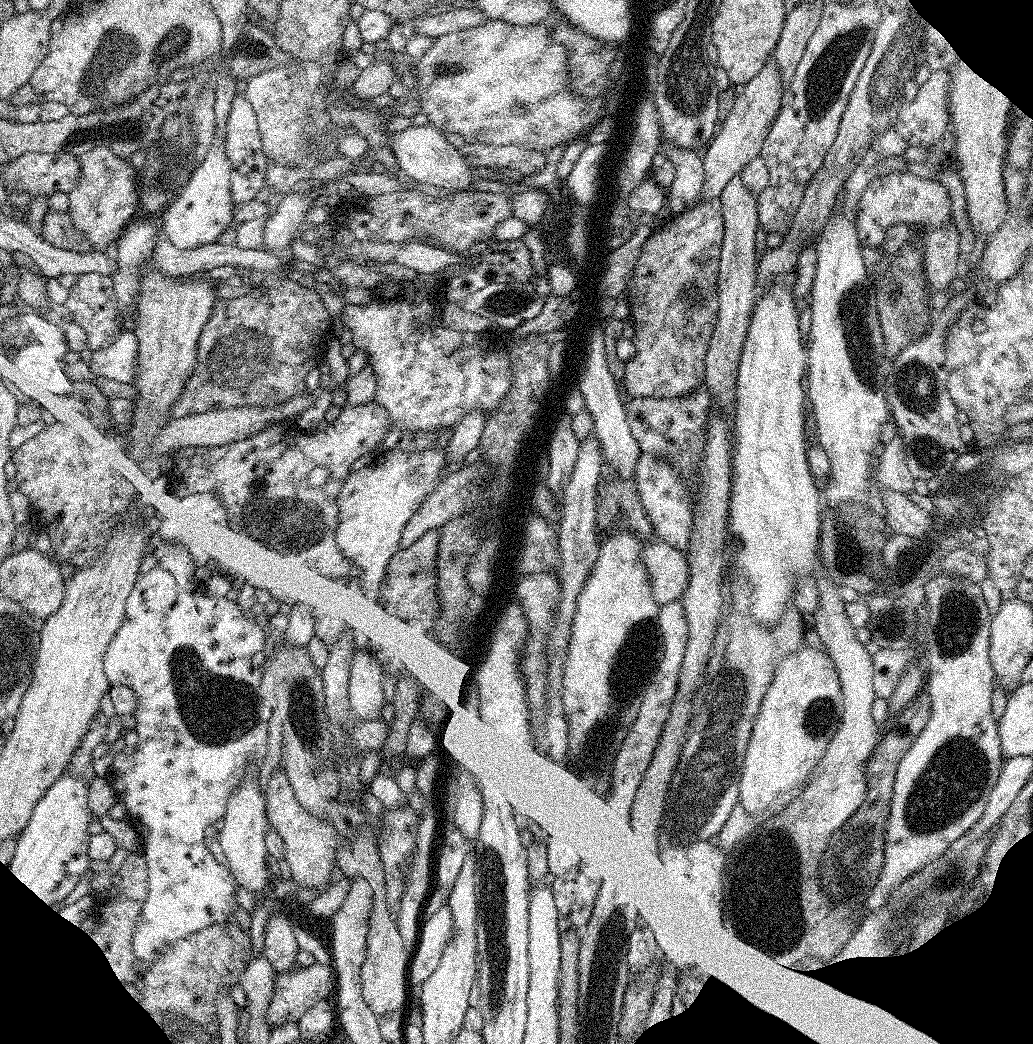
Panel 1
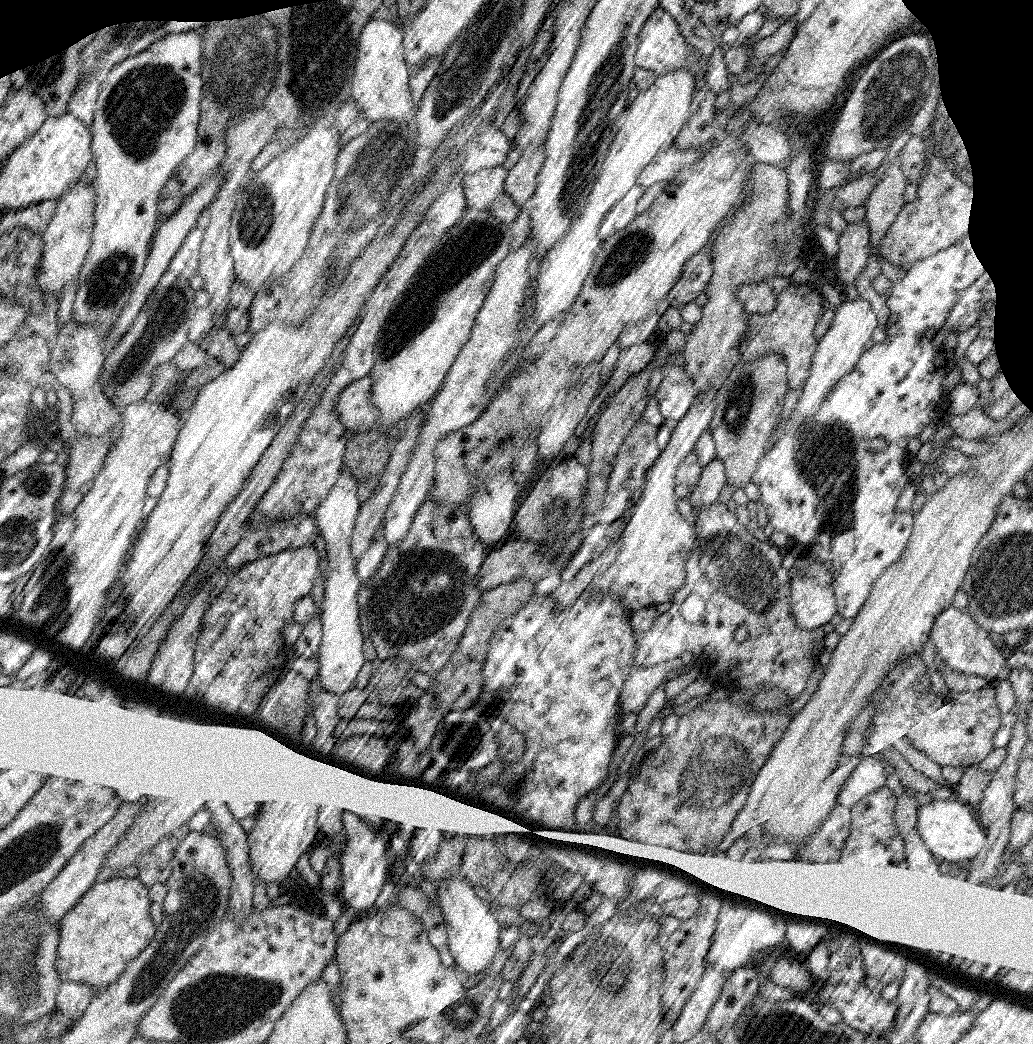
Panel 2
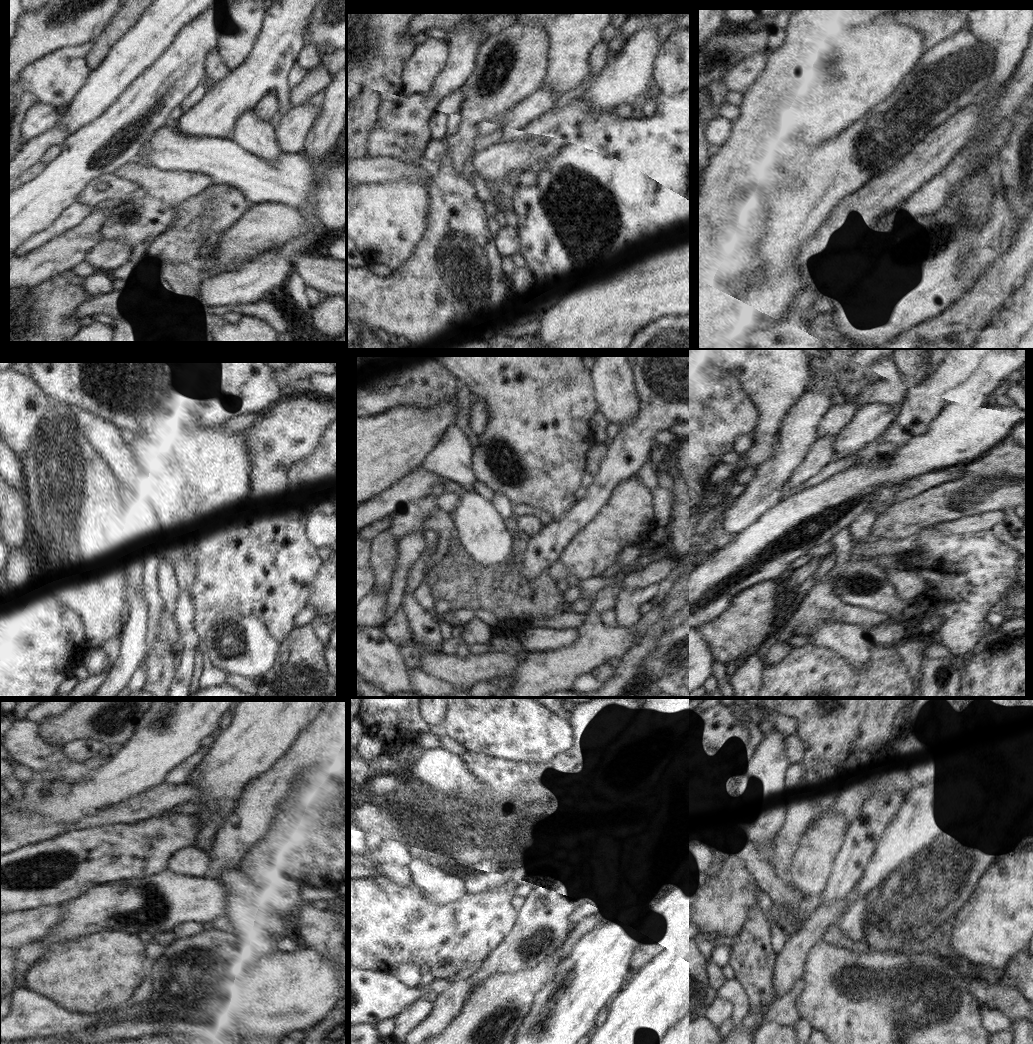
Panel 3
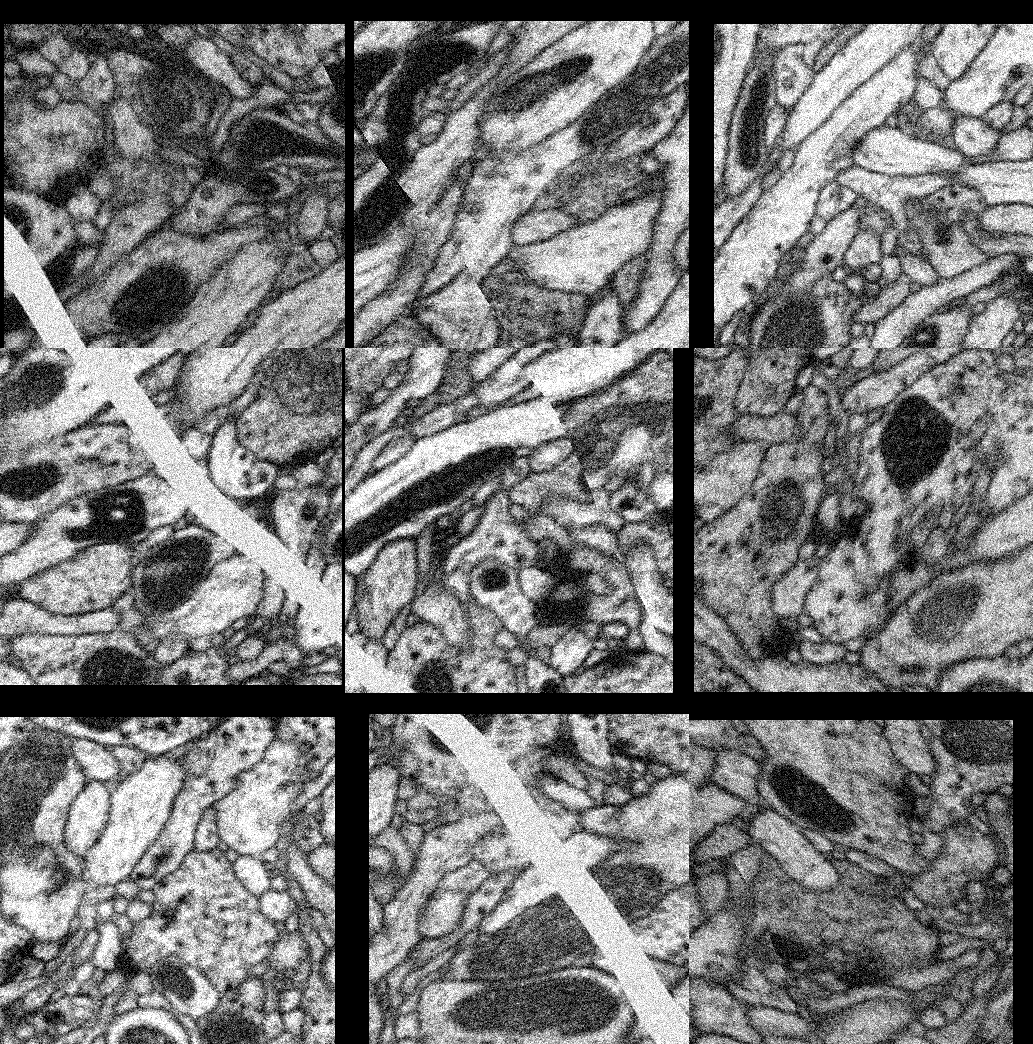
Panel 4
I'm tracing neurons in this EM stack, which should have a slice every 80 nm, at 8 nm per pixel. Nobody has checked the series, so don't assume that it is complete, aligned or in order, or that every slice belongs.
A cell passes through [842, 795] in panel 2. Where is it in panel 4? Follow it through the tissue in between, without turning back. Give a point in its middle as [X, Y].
[736, 767]

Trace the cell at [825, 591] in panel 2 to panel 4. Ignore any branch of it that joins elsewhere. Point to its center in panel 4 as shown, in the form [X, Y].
[789, 594]

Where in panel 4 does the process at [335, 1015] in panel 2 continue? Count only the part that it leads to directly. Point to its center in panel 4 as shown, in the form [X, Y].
[143, 804]

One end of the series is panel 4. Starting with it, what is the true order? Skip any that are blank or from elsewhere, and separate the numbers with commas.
4, 3, 1, 2

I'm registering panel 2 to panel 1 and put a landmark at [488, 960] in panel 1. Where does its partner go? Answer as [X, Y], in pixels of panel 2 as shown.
[605, 126]

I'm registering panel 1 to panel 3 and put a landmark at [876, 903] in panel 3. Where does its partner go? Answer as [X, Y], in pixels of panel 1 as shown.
[201, 113]

